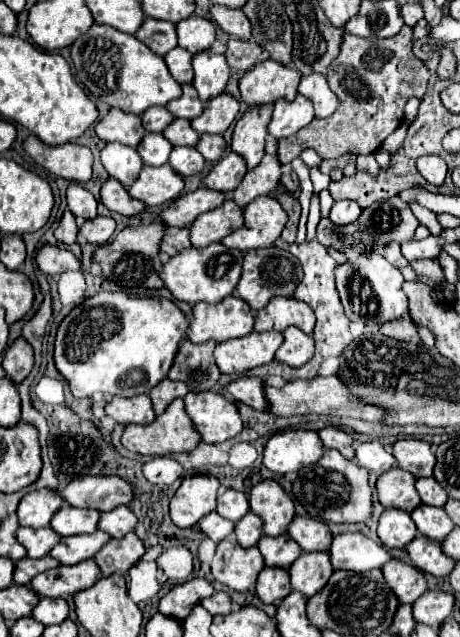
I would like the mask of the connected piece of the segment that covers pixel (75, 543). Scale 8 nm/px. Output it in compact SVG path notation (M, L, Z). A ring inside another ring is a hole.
M96 530L92 534L78 534L72 538L62 538L50 550L50 556L60 560L62 564L76 564L76 562L92 558L108 540L110 540L108 534L104 534L102 530Z

